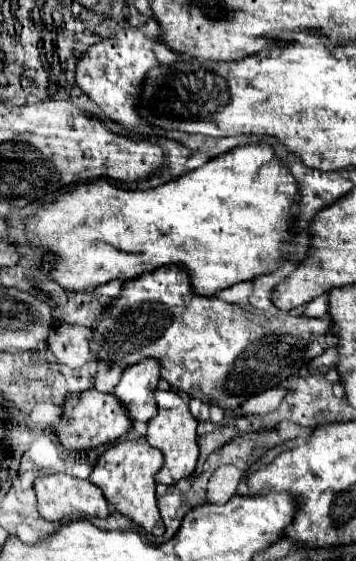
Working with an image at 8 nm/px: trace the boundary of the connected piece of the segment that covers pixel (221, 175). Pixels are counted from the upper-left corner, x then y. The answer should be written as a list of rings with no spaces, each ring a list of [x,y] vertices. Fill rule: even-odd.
[[[253,143],[235,147],[179,179],[145,191],[125,191],[105,181],[75,185],[53,203],[47,203],[37,213],[25,217],[25,233],[31,247],[55,255],[49,277],[65,291],[83,293],[113,279],[135,279],[161,265],[179,265],[189,273],[193,291],[211,297],[225,287],[281,267],[283,241],[289,241],[293,235],[291,225],[295,219],[289,215],[289,209],[295,199],[297,189],[293,175],[287,173],[267,143]]]

